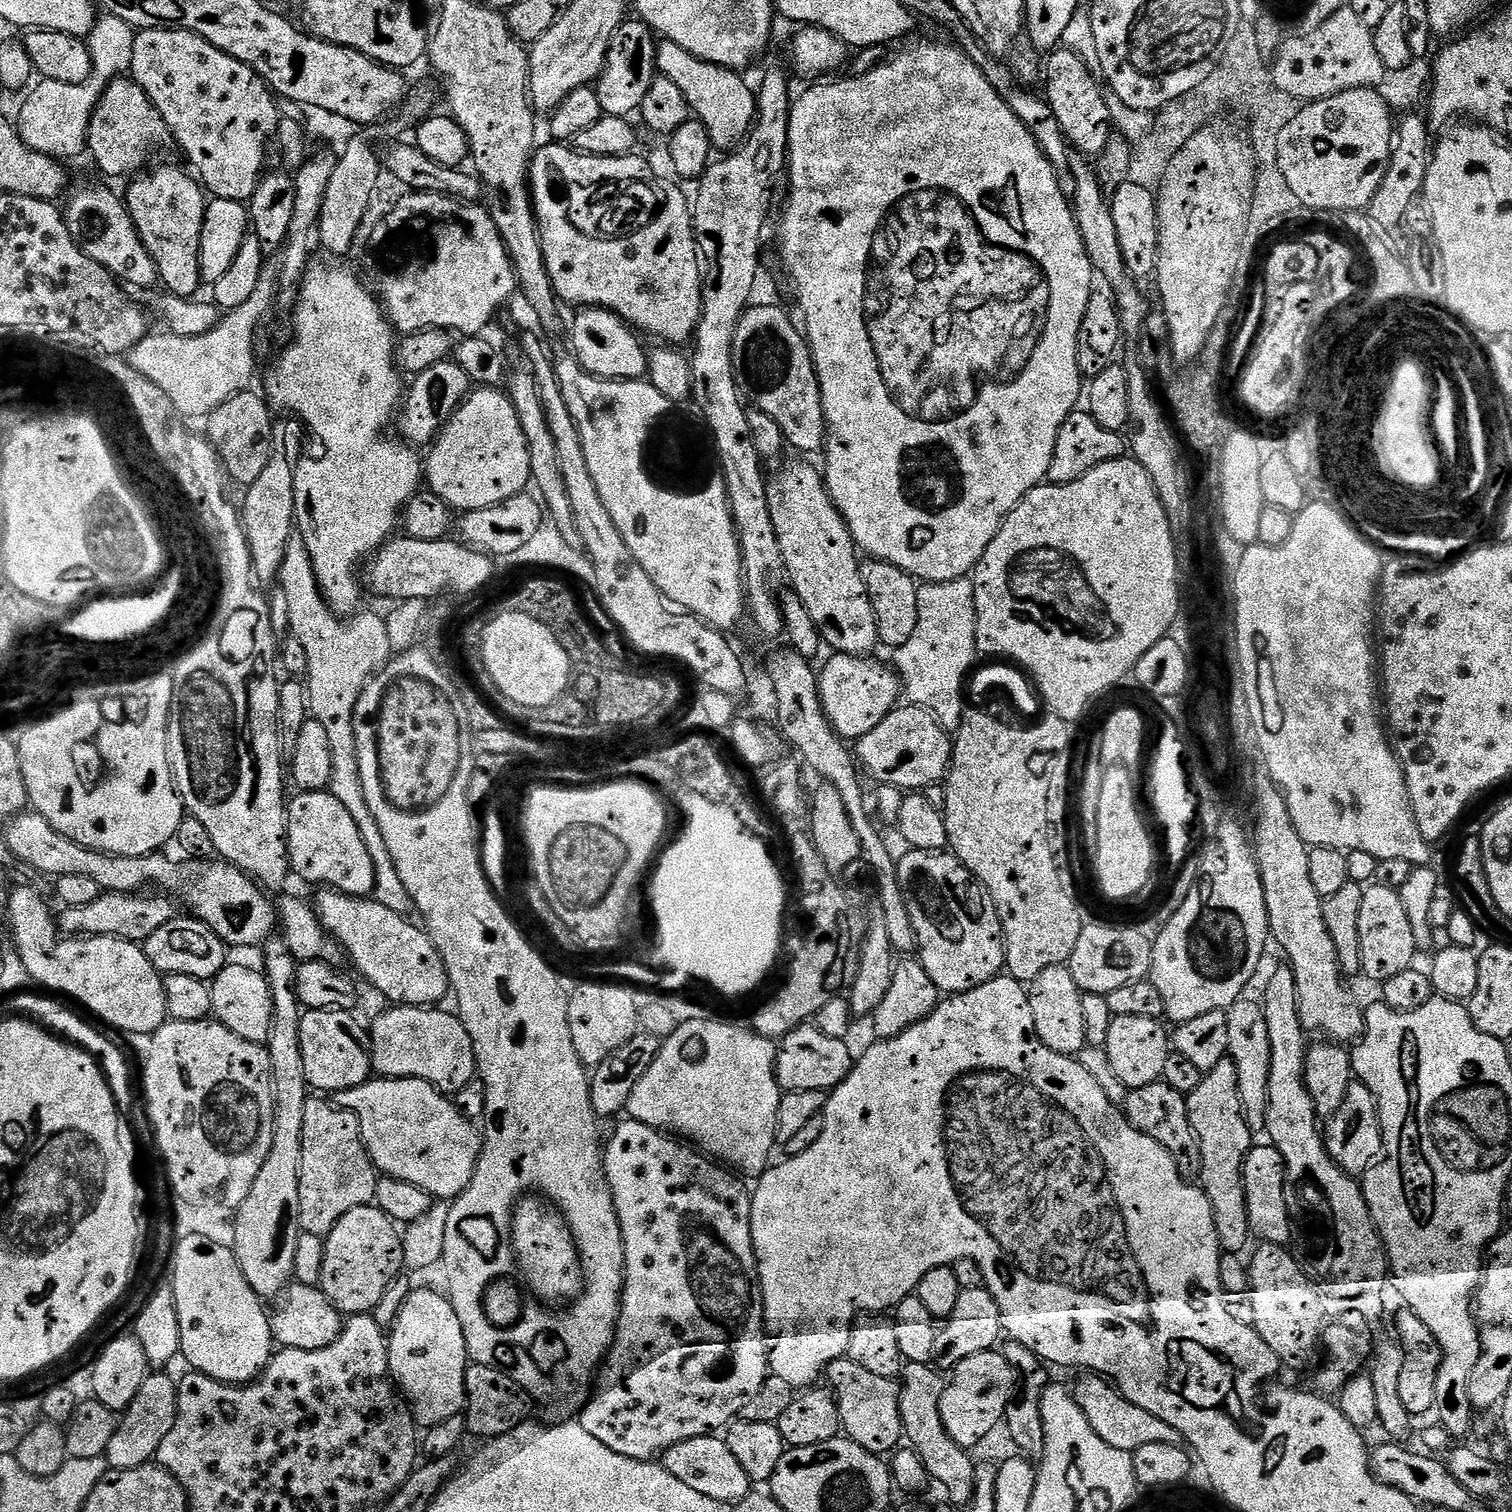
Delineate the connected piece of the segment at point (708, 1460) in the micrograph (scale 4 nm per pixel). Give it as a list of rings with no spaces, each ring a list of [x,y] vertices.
[[[687,1436],[680,1438],[685,1440],[677,1439],[663,1449],[662,1466],[666,1471],[674,1474],[674,1478],[686,1482],[686,1486],[698,1490],[700,1494],[706,1494],[708,1498],[735,1502],[749,1495],[748,1475],[746,1470],[742,1470],[742,1462],[734,1458],[727,1439],[720,1437],[719,1440],[716,1436]]]

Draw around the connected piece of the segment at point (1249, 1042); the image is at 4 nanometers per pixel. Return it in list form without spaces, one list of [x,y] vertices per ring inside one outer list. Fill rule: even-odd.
[[[1241,998],[1227,1009],[1230,1026],[1228,1056],[1238,1070],[1238,1090],[1244,1116],[1253,1130],[1265,1127],[1268,1119],[1268,1083],[1270,1082],[1270,1034],[1266,1034],[1264,1009],[1249,998]]]

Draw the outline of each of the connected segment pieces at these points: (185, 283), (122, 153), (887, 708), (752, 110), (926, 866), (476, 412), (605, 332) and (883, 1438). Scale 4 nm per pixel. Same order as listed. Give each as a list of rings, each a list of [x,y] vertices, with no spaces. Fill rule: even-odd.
[[[164,164],[161,168],[145,171],[137,175],[131,181],[126,195],[128,213],[133,220],[141,242],[145,244],[150,258],[157,266],[159,283],[168,287],[168,292],[173,296],[185,298],[195,297],[196,291],[202,288],[200,278],[200,239],[202,238],[202,222],[204,221],[204,209],[206,207],[206,192],[203,187],[191,175],[187,176],[180,168],[172,164]]]
[[[131,78],[109,82],[90,118],[86,149],[87,155],[92,155],[93,162],[106,175],[135,177],[145,171],[144,163],[151,158],[152,152],[172,143],[172,131],[142,86],[138,86]]]
[[[835,653],[819,669],[820,701],[828,721],[836,735],[845,742],[861,740],[882,718],[886,718],[897,707],[902,696],[900,677],[891,667],[888,668],[868,656],[851,656]]]
[[[661,39],[656,45],[657,73],[670,78],[670,82],[674,82],[674,86],[678,86],[678,90],[682,90],[691,115],[699,120],[708,132],[709,145],[713,149],[728,148],[724,150],[732,150],[743,144],[744,137],[752,131],[752,126],[756,123],[756,92],[748,89],[747,82],[738,73],[731,72],[730,69],[724,67],[723,63],[707,64],[705,60],[691,56],[686,50],[682,50],[682,46],[669,40]]]
[[[913,848],[905,853],[904,857],[896,860],[897,878],[910,910],[910,922],[914,922],[918,959],[934,986],[944,994],[959,994],[1001,975],[1005,967],[1002,922],[990,894],[980,881],[951,851],[941,850],[930,854],[926,850]]]
[[[477,387],[452,415],[450,422],[440,431],[427,452],[428,460],[426,456],[422,464],[422,476],[426,481],[427,491],[438,494],[438,498],[442,498],[457,513],[489,508],[525,491],[526,445],[522,426],[518,422],[518,414],[512,401],[495,387]]]
[[[586,308],[575,314],[577,316],[572,324],[571,351],[590,375],[600,376],[603,380],[639,380],[647,373],[649,353],[640,349],[641,337],[620,317],[605,308]]]
[[[833,1359],[827,1365],[830,1387],[836,1393],[836,1405],[840,1408],[840,1422],[848,1439],[877,1454],[885,1454],[902,1440],[904,1427],[900,1417],[900,1389],[897,1381],[887,1380],[885,1373],[873,1370],[855,1359]]]

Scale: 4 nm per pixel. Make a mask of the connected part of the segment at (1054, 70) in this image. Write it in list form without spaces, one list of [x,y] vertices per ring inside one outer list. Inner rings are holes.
[[[1063,46],[1047,53],[1048,77],[1044,84],[1048,87],[1046,101],[1053,116],[1061,128],[1061,133],[1081,157],[1096,158],[1106,146],[1110,133],[1110,121],[1102,84],[1078,54],[1072,53]],[[1100,84],[1101,86],[1100,86]]]

